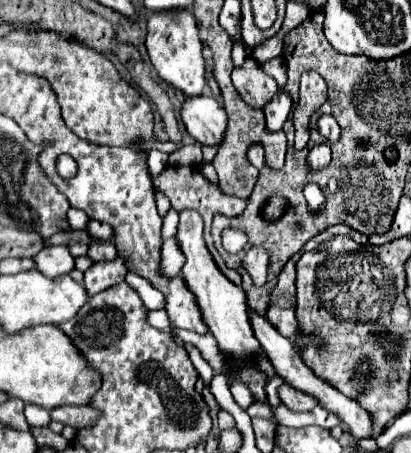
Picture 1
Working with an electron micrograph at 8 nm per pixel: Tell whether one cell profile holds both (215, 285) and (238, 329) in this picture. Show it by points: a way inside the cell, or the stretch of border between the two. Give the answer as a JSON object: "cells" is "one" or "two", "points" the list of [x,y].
{"cells":"one","points":[[221,309]]}

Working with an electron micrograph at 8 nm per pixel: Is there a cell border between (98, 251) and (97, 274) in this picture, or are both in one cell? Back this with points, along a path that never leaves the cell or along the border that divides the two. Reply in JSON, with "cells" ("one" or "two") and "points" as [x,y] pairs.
{"cells":"two","points":[[94,263],[111,261],[114,260],[118,255]]}

